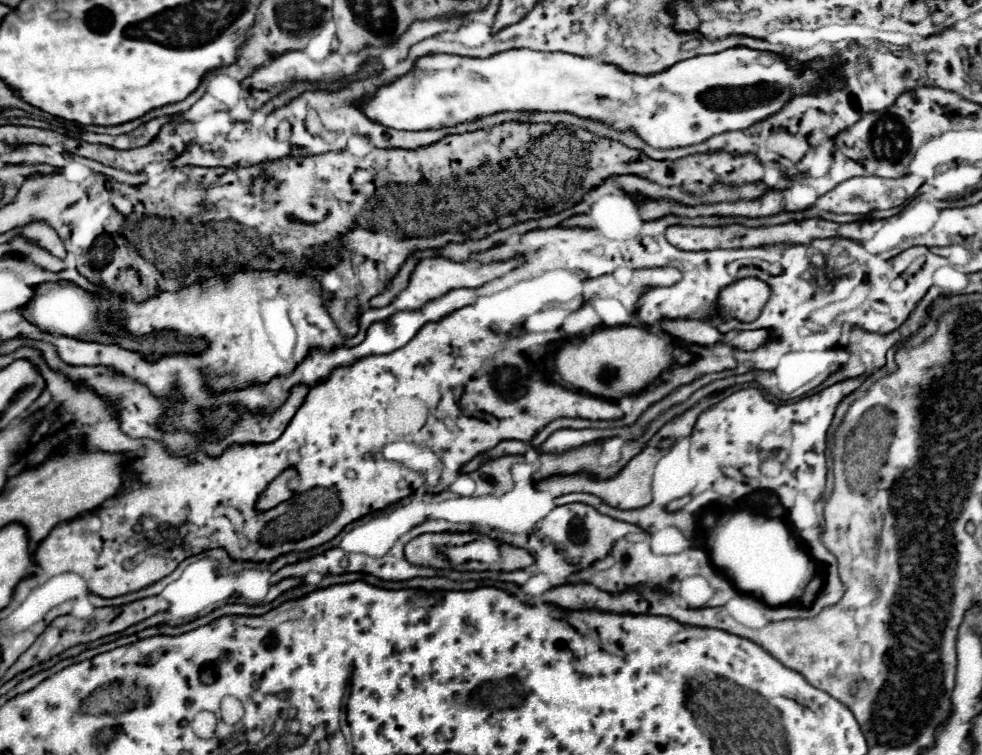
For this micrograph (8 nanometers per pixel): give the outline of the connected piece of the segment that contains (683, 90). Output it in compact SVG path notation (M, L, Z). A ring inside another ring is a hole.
M730 48L724 50L720 54L708 54L708 56L696 56L696 58L688 58L684 62L674 64L670 70L660 72L660 74L652 74L652 76L638 76L638 74L626 74L622 70L618 70L612 64L604 64L604 62L592 62L588 58L582 56L572 56L572 54L564 54L564 52L534 52L534 50L506 50L506 52L498 52L494 56L488 58L466 58L466 56L454 56L454 54L426 54L420 56L412 70L400 78L396 78L394 82L388 82L384 86L380 86L374 94L366 94L362 96L358 108L366 114L368 120L382 124L386 128L394 128L394 130L426 130L426 128L440 128L440 126L454 126L466 120L476 120L480 116L486 114L494 114L494 112L502 112L502 110L562 110L562 112L570 112L576 116L586 116L586 118L594 118L594 120L602 120L612 124L614 128L632 128L640 134L640 138L654 146L654 148L678 148L678 146L690 146L690 144L698 144L714 134L726 132L726 130L740 130L740 128L748 128L754 122L760 122L764 118L768 118L770 114L774 114L776 110L780 110L788 98L792 94L808 94L808 92L816 92L820 88L820 80L822 76L816 72L802 72L798 74L796 70L790 70L788 64L784 62L784 58L772 54L772 52L756 52L756 50L748 50L748 48Z

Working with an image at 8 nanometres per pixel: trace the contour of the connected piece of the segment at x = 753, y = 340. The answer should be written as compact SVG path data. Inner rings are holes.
M754 330L754 332L732 332L724 336L726 342L732 342L734 348L740 350L754 350L758 346L762 346L764 342L768 342L768 334L766 330Z

